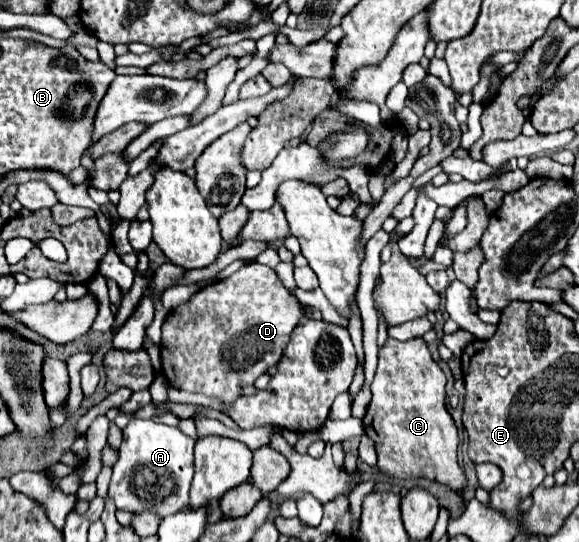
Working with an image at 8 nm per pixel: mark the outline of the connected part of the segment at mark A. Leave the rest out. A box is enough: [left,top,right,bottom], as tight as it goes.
[108,418,196,518]

